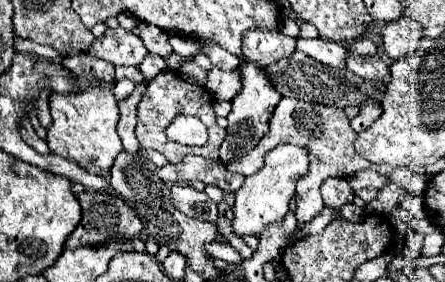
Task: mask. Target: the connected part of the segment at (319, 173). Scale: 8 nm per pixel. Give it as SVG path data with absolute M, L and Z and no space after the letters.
M281 98L281 102L277 104L273 118L271 118L271 128L269 132L259 140L259 144L247 152L241 160L231 162L227 166L227 170L231 172L239 172L243 176L251 176L257 170L261 170L263 166L263 156L273 150L279 144L297 144L297 146L305 146L309 150L311 156L311 170L307 172L307 176L300 178L296 184L296 193L298 194L297 208L295 216L297 216L297 230L301 230L307 222L311 222L319 212L321 212L321 192L319 186L325 178L329 176L343 176L349 178L351 174L363 170L363 168L373 168L381 174L387 174L391 182L401 184L407 192L421 196L425 186L427 186L427 176L413 172L409 168L391 168L387 164L371 164L367 160L363 160L355 148L353 148L353 140L357 138L357 134L353 132L353 128L349 126L349 118L345 116L345 112L341 108L329 108L329 106L321 106L321 104L307 104L295 98Z

